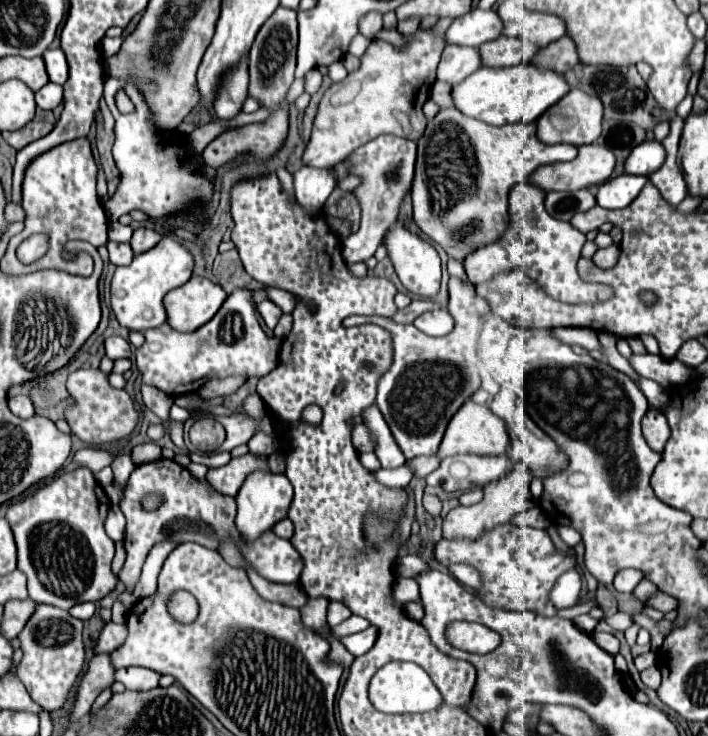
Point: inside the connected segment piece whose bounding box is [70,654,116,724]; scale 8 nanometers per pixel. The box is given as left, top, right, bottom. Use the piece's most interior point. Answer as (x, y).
(99, 675)

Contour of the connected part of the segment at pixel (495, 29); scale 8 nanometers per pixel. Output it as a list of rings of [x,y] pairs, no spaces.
[[[476,8],[450,24],[446,32],[446,42],[478,48],[484,42],[496,40],[500,34],[502,34],[502,20],[498,18],[498,14],[494,10]]]

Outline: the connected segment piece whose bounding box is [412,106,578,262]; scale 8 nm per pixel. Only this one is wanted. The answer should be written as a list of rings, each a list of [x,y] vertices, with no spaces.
[[[454,106],[442,108],[436,118],[428,122],[424,136],[418,140],[416,174],[412,182],[414,220],[420,228],[426,228],[426,236],[440,244],[450,258],[462,262],[466,254],[472,254],[474,250],[502,238],[508,226],[508,192],[514,184],[528,182],[530,174],[538,166],[552,162],[568,162],[574,160],[576,154],[578,150],[570,144],[548,146],[540,142],[536,136],[536,122],[490,126],[486,122],[462,114],[460,110],[454,110]]]

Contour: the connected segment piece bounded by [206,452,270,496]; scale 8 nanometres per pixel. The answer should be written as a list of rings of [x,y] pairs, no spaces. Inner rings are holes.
[[[246,454],[240,458],[232,458],[226,466],[222,468],[212,468],[206,474],[206,480],[212,484],[214,490],[226,496],[236,496],[238,490],[242,488],[242,482],[248,478],[250,472],[264,470],[268,472],[268,456],[258,456],[258,454]]]

